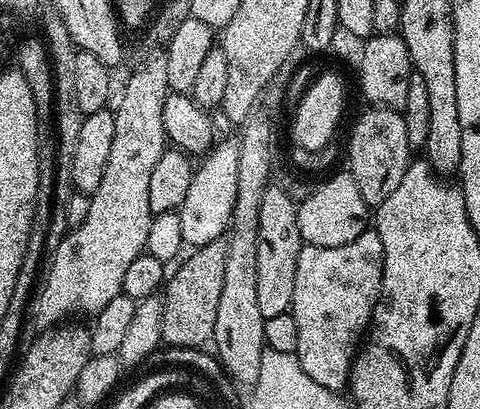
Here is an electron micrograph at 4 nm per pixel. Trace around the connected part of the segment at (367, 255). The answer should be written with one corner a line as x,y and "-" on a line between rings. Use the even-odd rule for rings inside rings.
366,227
351,243
343,243
343,247
302,244
299,263
295,263
291,312
299,331
297,358
303,363
303,371
319,387
341,393
348,386
353,359
383,292
382,279
383,239
379,239
376,228

